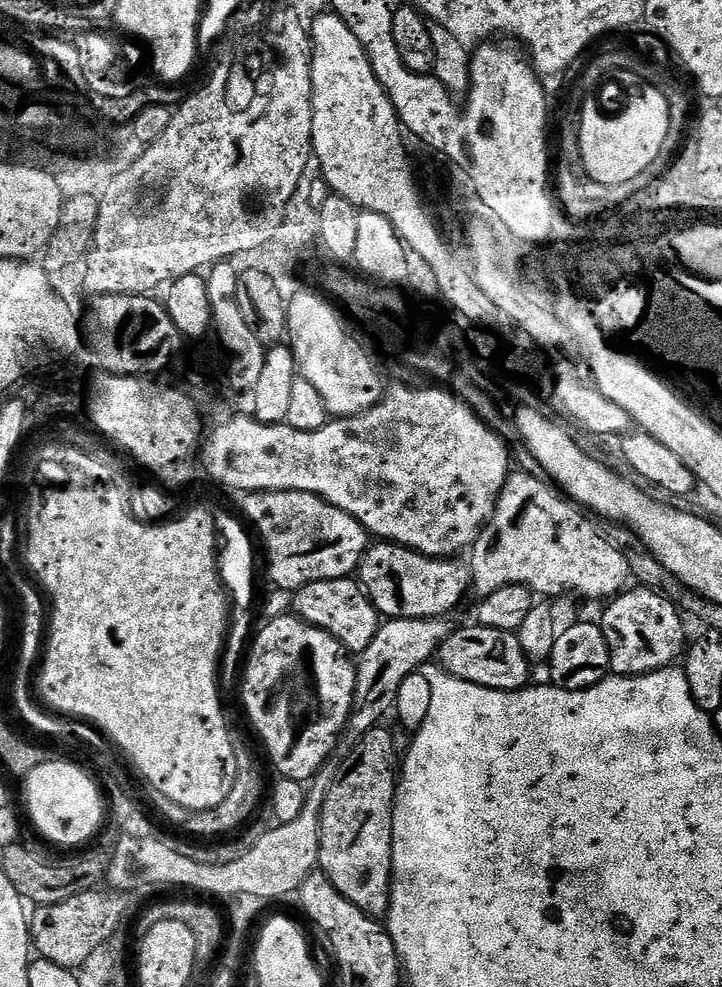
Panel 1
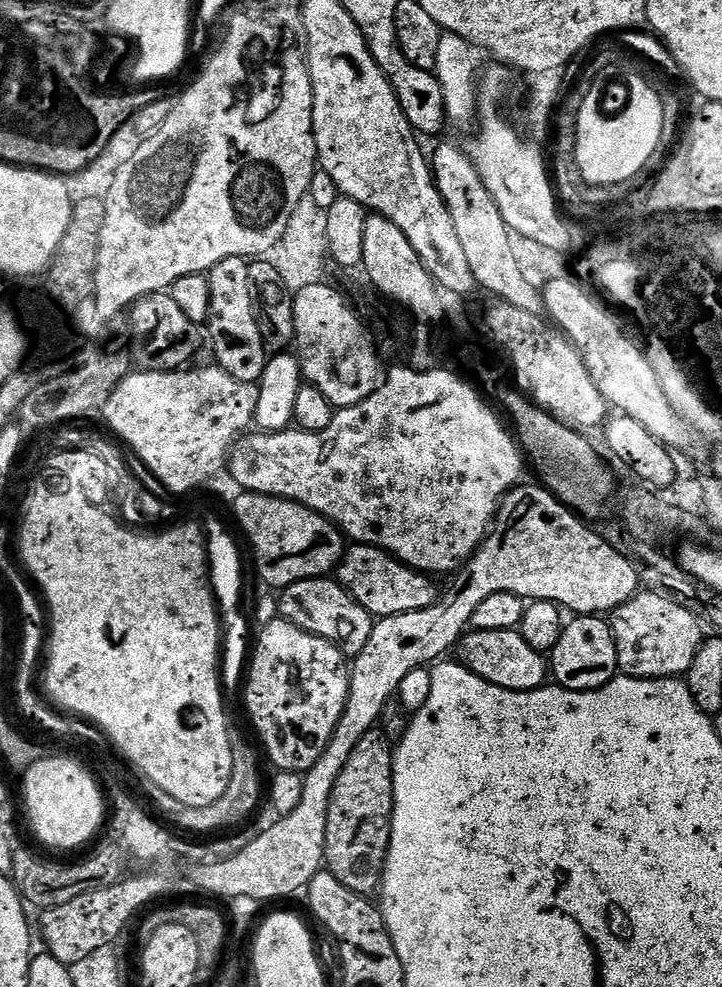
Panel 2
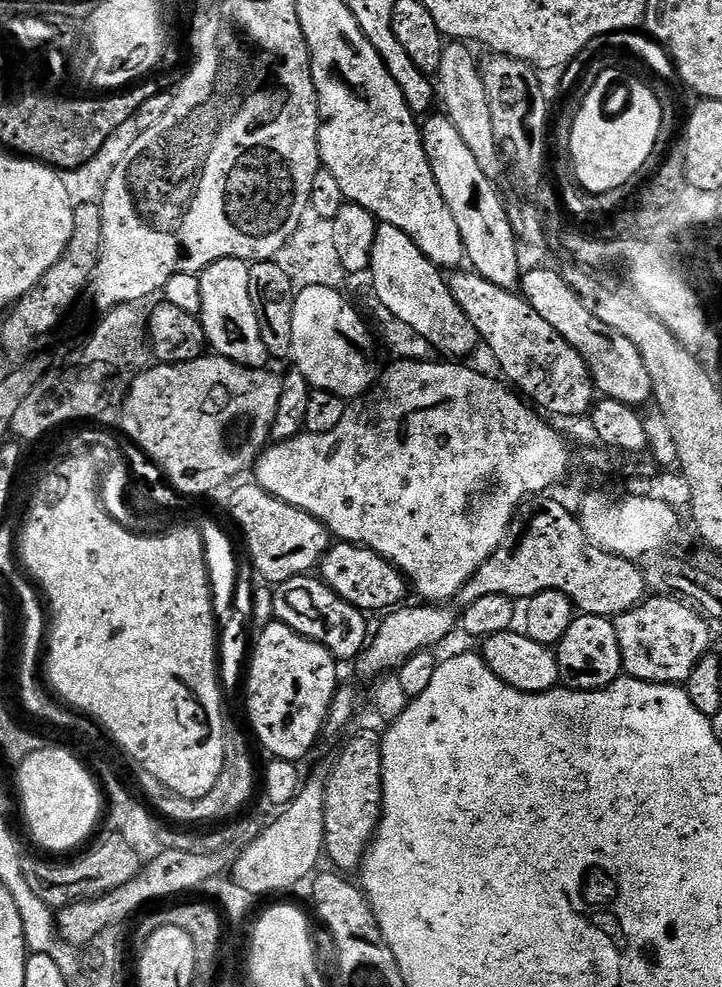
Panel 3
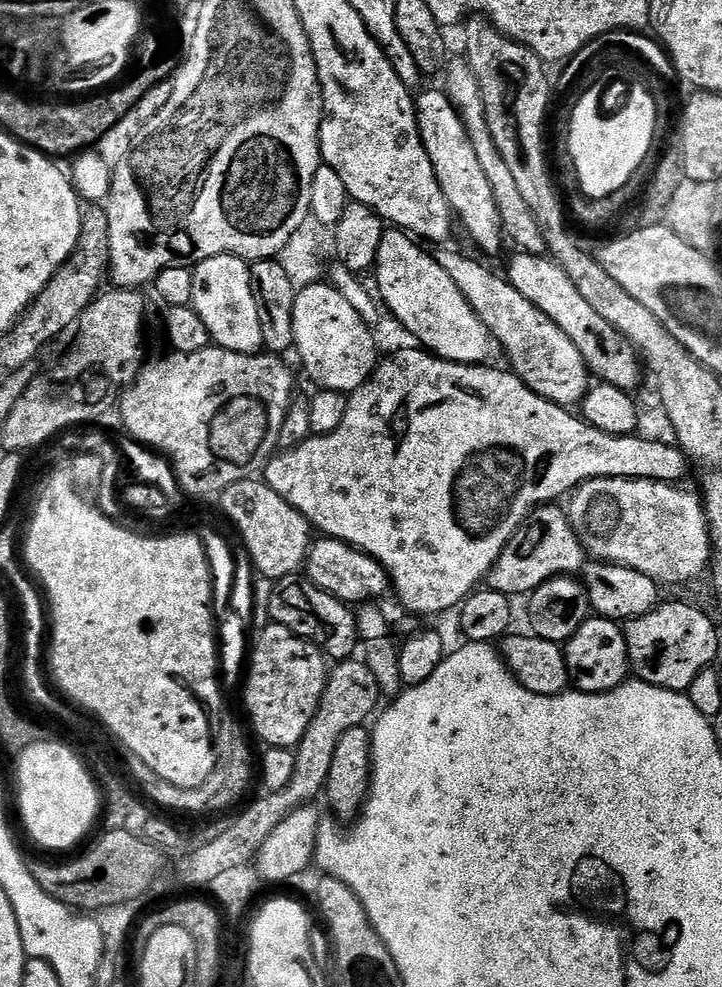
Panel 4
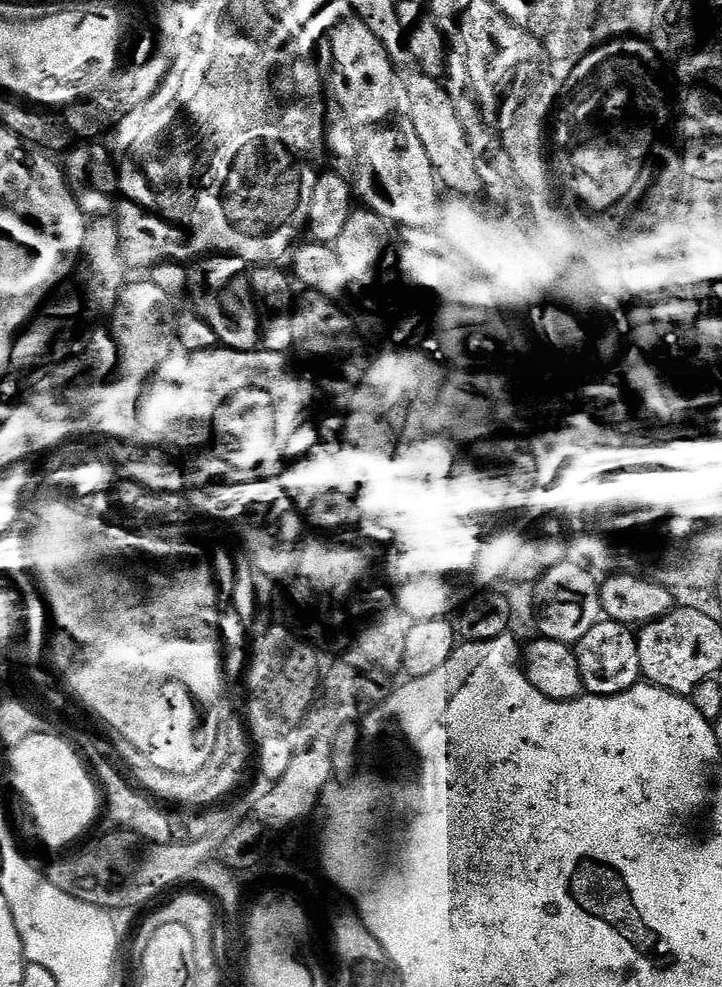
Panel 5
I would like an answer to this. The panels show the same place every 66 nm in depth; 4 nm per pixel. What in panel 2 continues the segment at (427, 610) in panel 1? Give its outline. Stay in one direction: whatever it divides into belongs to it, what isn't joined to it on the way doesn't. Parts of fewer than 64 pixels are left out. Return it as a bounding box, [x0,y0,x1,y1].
[334,543,438,618]

